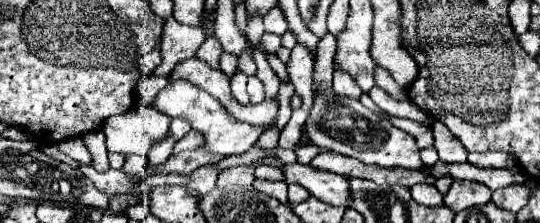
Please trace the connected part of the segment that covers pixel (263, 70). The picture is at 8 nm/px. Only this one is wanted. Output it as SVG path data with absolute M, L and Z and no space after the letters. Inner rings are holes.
M254 50L254 60L257 66L256 76L263 83L263 87L265 87L265 97L269 97L269 99L273 99L277 96L278 90L280 87L279 78L276 73L271 69L269 63L265 61L265 56L259 50Z

